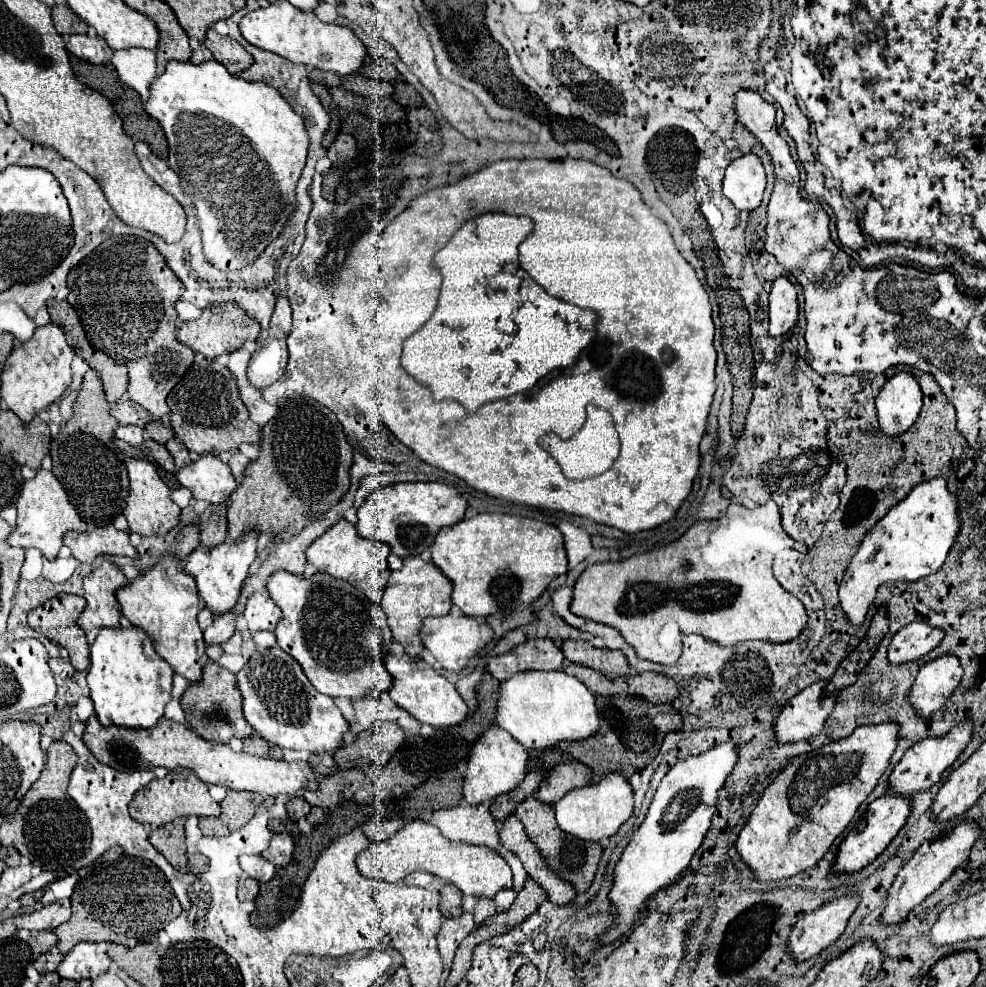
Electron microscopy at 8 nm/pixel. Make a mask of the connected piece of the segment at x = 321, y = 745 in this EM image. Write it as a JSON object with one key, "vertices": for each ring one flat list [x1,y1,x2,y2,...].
{"vertices":[[271,647,267,655,255,655,235,675,237,689,243,697,243,715,257,733,273,745,283,749,297,749,309,753,335,751,341,745,347,721,329,695,319,693,305,677,301,665,283,649]]}

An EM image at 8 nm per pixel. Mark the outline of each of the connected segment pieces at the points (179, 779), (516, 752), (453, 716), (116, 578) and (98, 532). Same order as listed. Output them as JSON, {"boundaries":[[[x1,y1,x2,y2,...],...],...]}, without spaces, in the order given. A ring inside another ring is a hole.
{"boundaries":[[[175,769,167,773,163,779,153,779,147,783,139,793,135,793,133,801,129,803,129,813,135,821,139,823,149,823,149,825,165,825,171,823,177,817,215,817,219,815,219,807,215,807,213,797,209,795,209,789,191,769]],[[491,725,471,747,469,765,463,777,463,799,469,805,479,805,483,801,491,801,493,797,507,793,523,781,527,773,527,749,515,741,505,729]],[[387,653,385,655,385,667,387,667,389,675,393,677,389,697,399,707,409,711,417,721,429,723,433,727,449,727,449,725,461,723,467,717,469,709,467,709,465,701,461,699,461,695,457,693,455,685,451,685,445,677,441,677,423,659,411,659,409,655,397,657,393,653]],[[103,561,95,567,83,581,87,607,77,619,77,625,83,631,101,629,101,627,119,627,121,609,115,599,115,591,127,585,127,577,111,561]],[[111,523,105,527,97,527,87,533,67,531,63,543,71,549,73,557,81,563,93,563,97,555,125,555,137,559,135,547,129,543,129,535,125,531,115,529]]]}

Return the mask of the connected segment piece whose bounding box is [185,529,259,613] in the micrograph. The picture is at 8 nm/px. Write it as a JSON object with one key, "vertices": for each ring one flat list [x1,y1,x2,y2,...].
{"vertices":[[247,529,237,541,227,539,215,547,199,545,189,555,185,569,189,569,189,573,195,577,197,589,199,589,205,605,213,613,225,613,235,607,241,585,243,585,245,577,249,575,251,563,257,559,257,537,259,537,259,533,255,533,255,529]]}

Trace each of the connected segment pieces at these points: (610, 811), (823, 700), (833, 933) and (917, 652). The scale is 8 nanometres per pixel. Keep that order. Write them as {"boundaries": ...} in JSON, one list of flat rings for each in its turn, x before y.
{"boundaries":[[[607,773,599,783,585,785,579,789,571,789,567,797,559,799,555,803,555,815,559,827,585,841,603,841,617,833,621,823,625,823,631,817,633,811,633,789,629,781,619,773]],[[819,681,819,683,813,683,809,685,807,689,803,689,801,693,797,693,795,697,791,697,781,713,775,717,773,721,773,735,775,735,775,741,779,743,793,743,793,741,803,741,803,739,809,739,813,735,817,735,821,729,823,729,823,723,825,719,829,717,833,705,835,705,835,695,825,695,823,689,825,689,827,681]],[[841,897,803,915,789,935,787,951,791,959,795,963,803,963,835,943,841,937,857,903,859,897]],[[911,623,893,635,887,659,891,665,917,661,933,651,941,643,941,639,943,631,925,623]]]}

